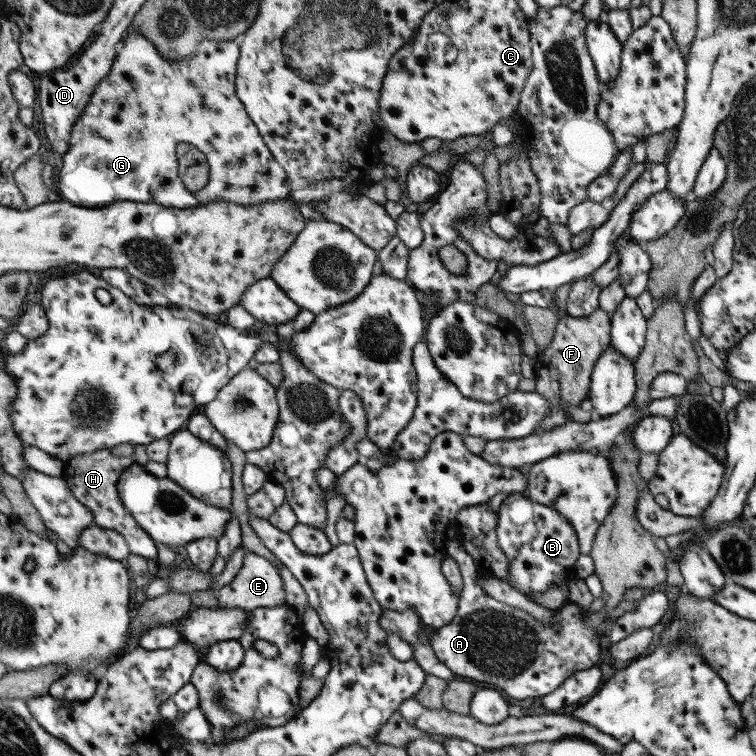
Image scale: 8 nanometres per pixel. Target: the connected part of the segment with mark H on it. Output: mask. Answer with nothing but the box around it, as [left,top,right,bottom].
[62,448,157,559]

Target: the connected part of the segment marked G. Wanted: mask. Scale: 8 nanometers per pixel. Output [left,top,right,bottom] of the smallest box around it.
[56,30,291,208]

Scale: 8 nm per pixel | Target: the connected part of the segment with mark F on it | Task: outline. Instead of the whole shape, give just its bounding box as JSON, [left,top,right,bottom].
[534,308,611,435]

